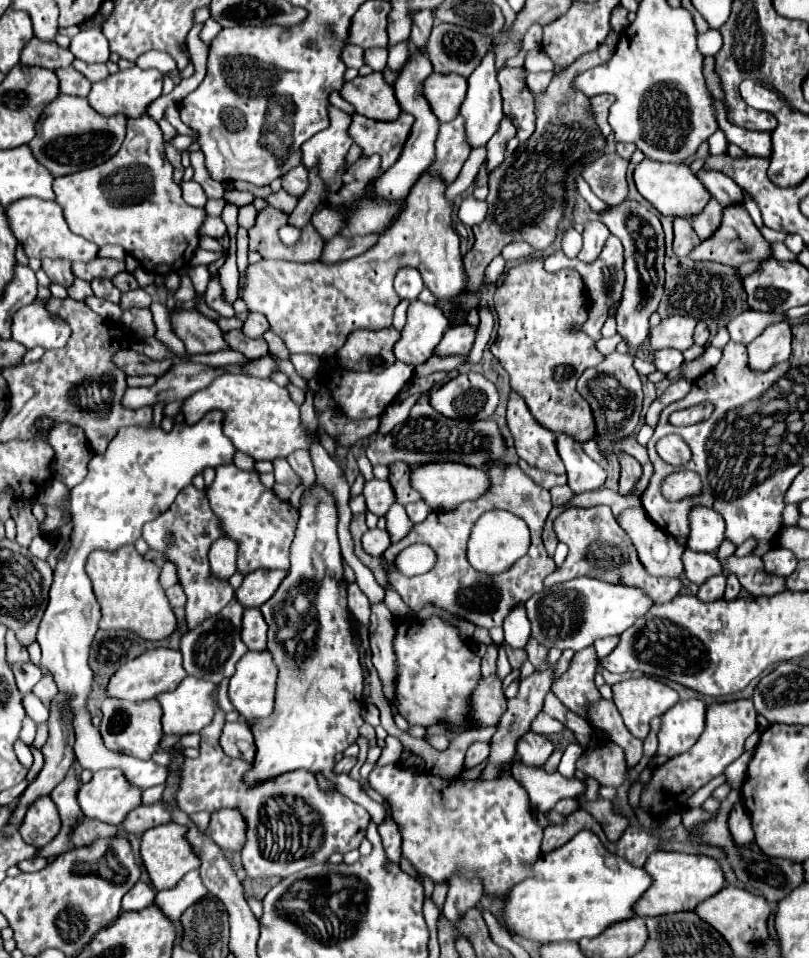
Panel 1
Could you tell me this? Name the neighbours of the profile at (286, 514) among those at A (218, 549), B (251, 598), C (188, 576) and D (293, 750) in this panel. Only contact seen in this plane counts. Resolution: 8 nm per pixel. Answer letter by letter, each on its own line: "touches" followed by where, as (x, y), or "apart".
A: touches (236, 549)
B: touches (266, 569)
C: touches (213, 513)
D: touches (294, 537)

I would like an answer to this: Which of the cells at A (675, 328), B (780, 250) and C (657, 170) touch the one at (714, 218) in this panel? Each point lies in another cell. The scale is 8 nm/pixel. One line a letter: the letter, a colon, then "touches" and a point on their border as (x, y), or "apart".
A: apart
B: apart
C: touches (701, 210)

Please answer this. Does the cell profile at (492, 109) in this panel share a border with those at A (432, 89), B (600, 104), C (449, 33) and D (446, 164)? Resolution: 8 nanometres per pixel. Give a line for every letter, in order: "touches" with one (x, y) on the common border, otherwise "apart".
A: touches (464, 95)
B: apart
C: touches (480, 61)
D: touches (464, 131)

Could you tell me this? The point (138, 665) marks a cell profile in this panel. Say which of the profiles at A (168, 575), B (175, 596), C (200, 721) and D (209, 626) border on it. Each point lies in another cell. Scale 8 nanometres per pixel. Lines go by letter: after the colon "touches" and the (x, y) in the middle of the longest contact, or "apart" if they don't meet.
A: apart
B: apart
C: touches (175, 688)
D: touches (182, 662)

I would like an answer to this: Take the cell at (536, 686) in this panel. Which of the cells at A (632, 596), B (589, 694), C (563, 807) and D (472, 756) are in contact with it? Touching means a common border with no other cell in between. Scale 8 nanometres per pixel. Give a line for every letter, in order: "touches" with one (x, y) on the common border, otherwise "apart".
A: touches (556, 648)
B: touches (553, 682)
C: apart
D: touches (488, 750)

